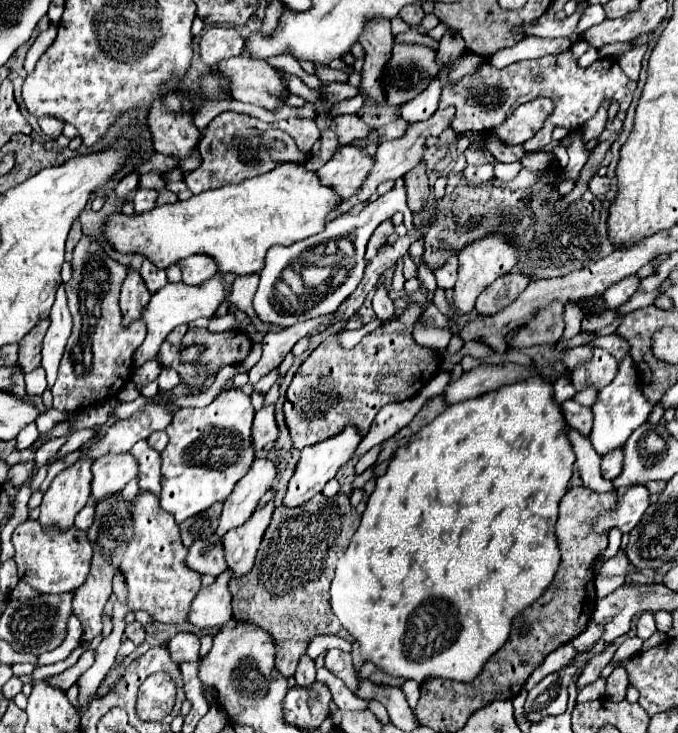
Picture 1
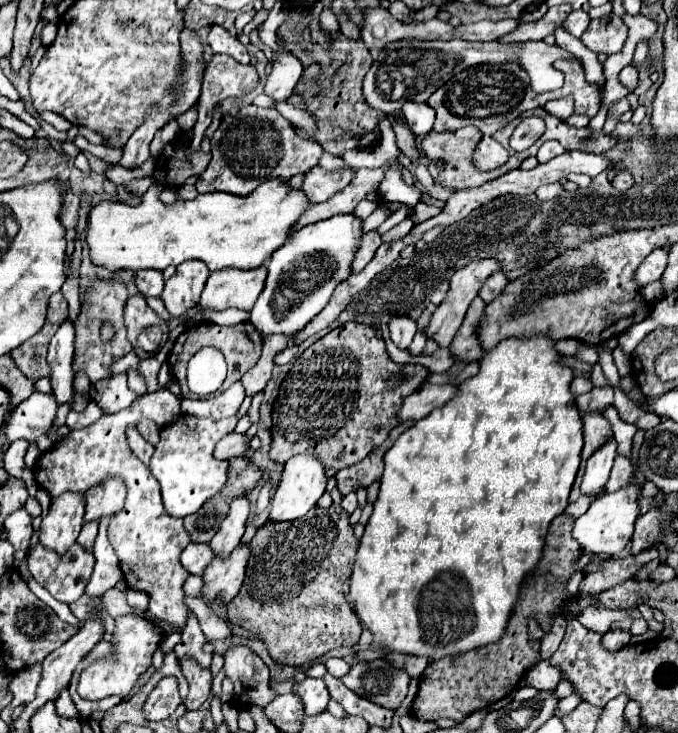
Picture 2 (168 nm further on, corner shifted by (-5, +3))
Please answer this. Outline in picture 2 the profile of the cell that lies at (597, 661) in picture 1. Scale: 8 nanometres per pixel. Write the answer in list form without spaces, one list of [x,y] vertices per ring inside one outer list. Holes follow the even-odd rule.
[[[611,628],[609,632],[603,634],[603,646],[607,650],[621,650],[623,646],[627,646],[631,640],[631,634],[627,630],[621,630],[621,628]]]

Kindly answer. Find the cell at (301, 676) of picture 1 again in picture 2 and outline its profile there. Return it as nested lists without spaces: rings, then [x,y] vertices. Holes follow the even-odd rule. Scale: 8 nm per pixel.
[[[305,678],[303,682],[293,686],[293,694],[301,698],[305,716],[321,714],[327,710],[329,692],[325,690],[325,682],[321,682],[321,678]]]

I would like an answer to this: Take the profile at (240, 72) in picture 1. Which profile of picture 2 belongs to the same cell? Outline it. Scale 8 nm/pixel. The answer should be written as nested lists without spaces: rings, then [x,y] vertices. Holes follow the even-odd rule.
[[[213,54],[203,76],[203,90],[199,96],[199,118],[193,126],[191,144],[199,150],[203,132],[211,124],[215,104],[229,98],[229,96],[245,96],[253,92],[257,86],[257,72],[255,66],[239,64],[231,56],[225,54]]]

